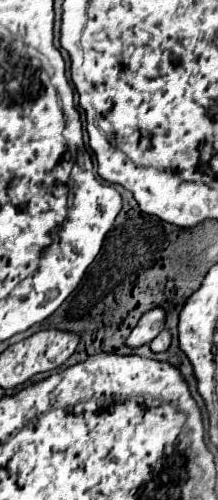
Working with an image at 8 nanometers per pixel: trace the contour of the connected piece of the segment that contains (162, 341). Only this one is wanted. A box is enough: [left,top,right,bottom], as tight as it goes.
[149,330,171,354]

